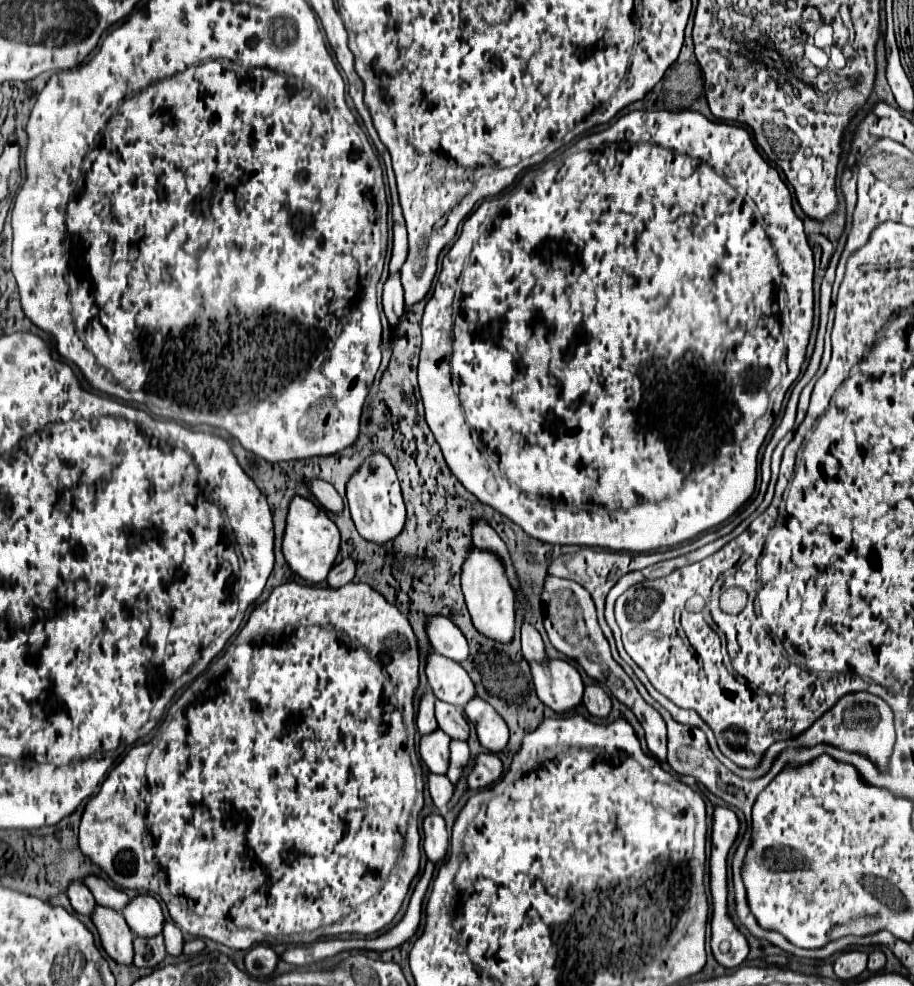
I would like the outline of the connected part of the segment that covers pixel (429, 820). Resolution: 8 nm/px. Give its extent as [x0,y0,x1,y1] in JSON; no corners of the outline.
[424,814,450,862]

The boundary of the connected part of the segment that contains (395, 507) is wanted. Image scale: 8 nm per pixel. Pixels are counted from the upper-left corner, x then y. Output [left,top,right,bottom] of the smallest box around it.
[346,454,406,546]

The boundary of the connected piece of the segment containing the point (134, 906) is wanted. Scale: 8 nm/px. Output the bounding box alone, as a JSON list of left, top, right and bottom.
[124,894,164,938]

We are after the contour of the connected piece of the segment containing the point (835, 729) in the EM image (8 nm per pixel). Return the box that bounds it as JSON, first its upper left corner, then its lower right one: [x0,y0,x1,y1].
[782,692,896,768]

